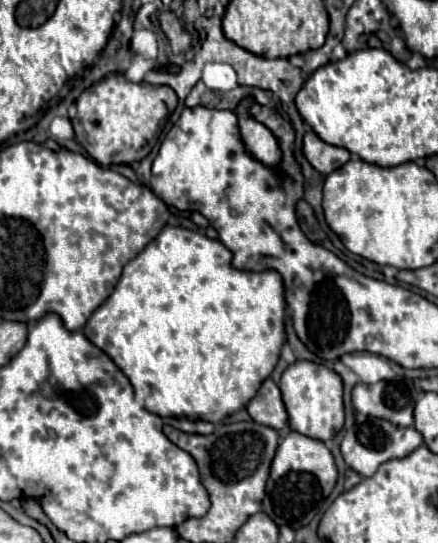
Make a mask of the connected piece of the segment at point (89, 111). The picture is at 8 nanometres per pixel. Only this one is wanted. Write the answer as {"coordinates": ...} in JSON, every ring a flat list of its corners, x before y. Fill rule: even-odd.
{"coordinates":[[111,73,99,83,91,85,76,100,77,113,73,117,75,141,103,167,119,163,135,163,139,151,151,145,161,133,161,121,177,107,177,95,169,87,153,87,146,83,127,81,121,73]]}

